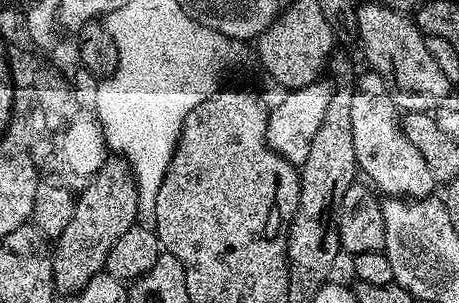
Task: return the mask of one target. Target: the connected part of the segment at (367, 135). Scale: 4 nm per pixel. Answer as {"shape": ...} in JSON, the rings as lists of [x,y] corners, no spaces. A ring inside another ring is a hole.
{"shape":[[[367,70],[364,76],[362,73],[358,77],[354,89],[351,117],[353,118],[353,150],[358,171],[362,175],[364,172],[368,176],[366,179],[384,197],[428,199],[434,193],[431,191],[437,188],[437,182],[433,174],[429,174],[429,166],[425,166],[425,158],[417,154],[417,146],[413,146],[411,139],[407,137],[401,123],[401,109],[395,105],[387,81],[378,72]]]}

